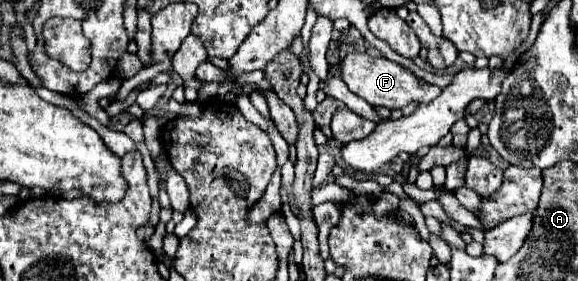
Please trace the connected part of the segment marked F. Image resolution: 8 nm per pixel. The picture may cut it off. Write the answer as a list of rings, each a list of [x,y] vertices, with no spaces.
[[[351,52],[343,58],[341,62],[341,72],[343,72],[343,80],[349,86],[351,92],[355,92],[357,96],[361,96],[363,100],[367,100],[371,106],[387,106],[387,108],[405,108],[407,104],[423,104],[423,102],[431,102],[433,98],[437,98],[441,94],[441,88],[435,84],[429,84],[427,80],[415,76],[411,70],[403,68],[397,62],[391,62],[383,56],[375,58],[369,54],[357,54]]]

